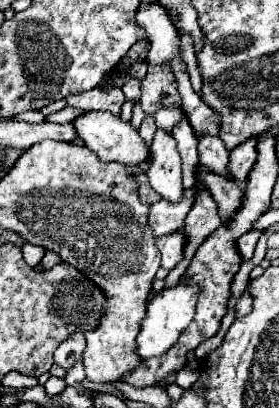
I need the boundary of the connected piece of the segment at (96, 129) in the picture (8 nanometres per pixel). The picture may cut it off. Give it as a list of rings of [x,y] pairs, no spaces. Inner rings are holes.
[[[91,111],[91,113],[83,113],[73,121],[75,133],[79,139],[83,139],[83,143],[95,151],[99,155],[101,161],[117,161],[123,165],[137,165],[145,159],[149,159],[149,149],[143,143],[143,139],[139,137],[139,133],[125,121],[121,121],[117,115],[107,113],[107,111]]]

